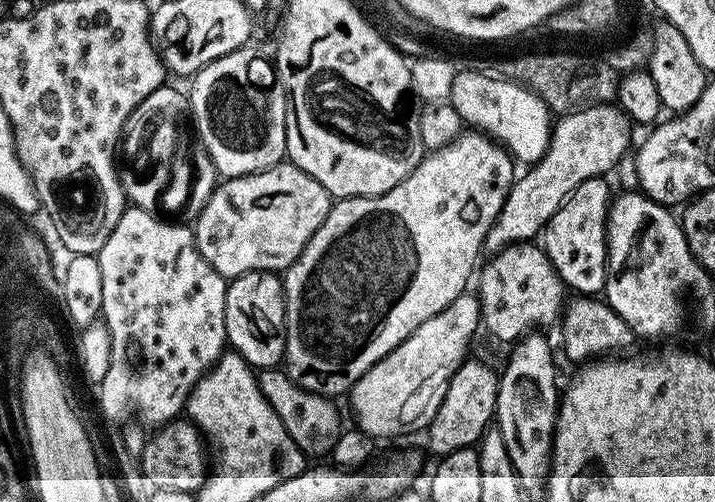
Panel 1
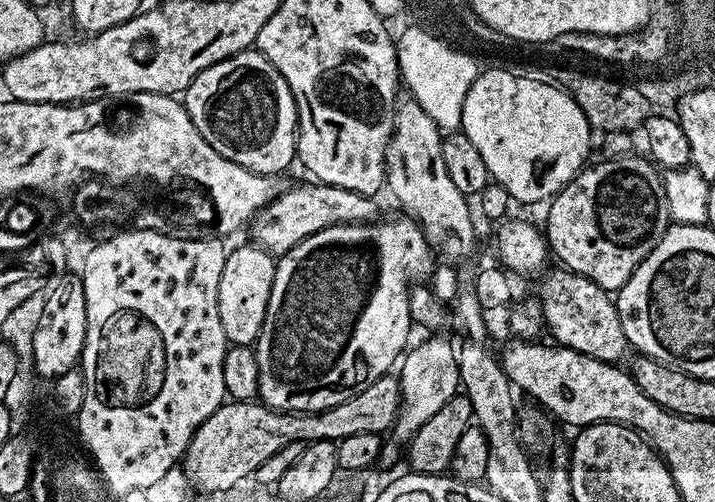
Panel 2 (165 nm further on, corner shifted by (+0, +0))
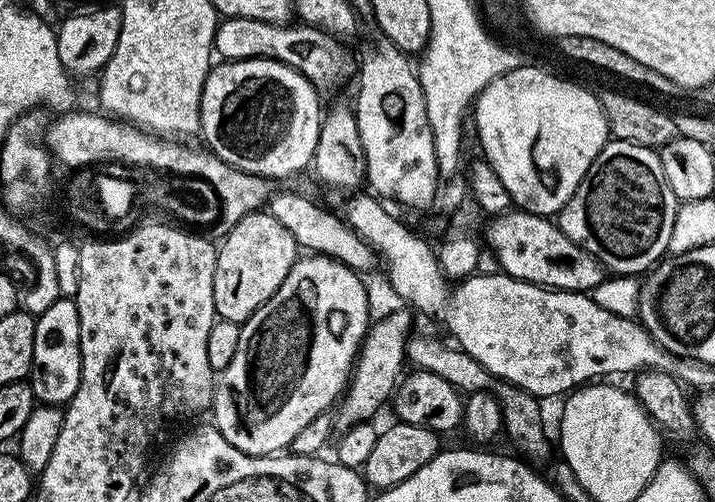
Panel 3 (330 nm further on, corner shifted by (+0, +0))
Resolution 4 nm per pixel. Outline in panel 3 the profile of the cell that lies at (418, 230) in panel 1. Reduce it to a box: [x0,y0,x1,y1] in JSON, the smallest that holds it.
[211,254,370,456]

